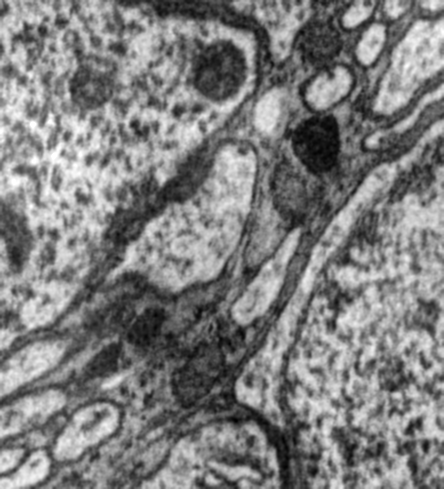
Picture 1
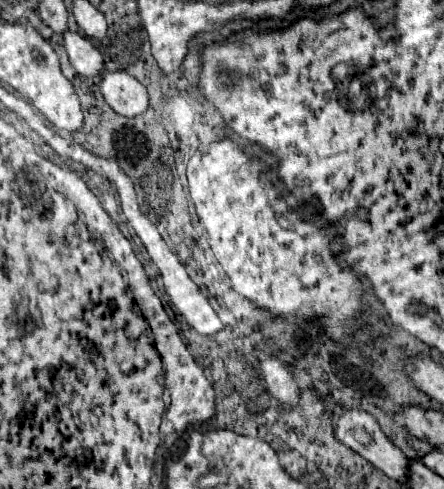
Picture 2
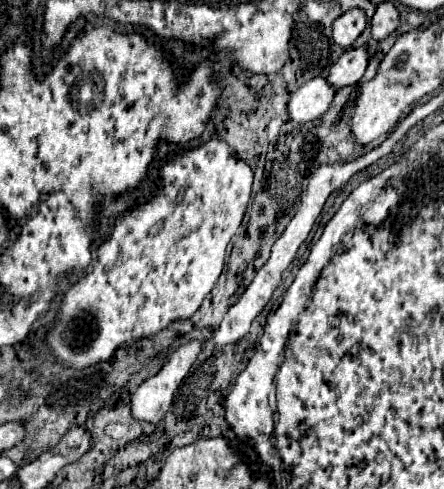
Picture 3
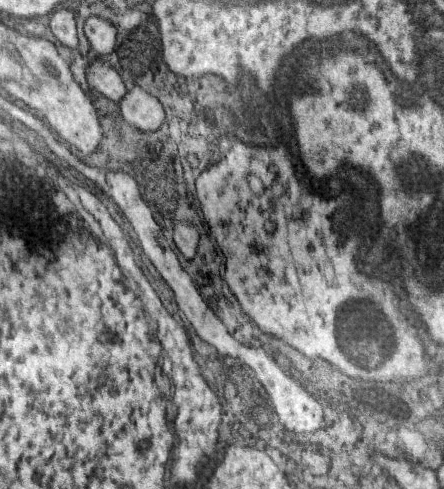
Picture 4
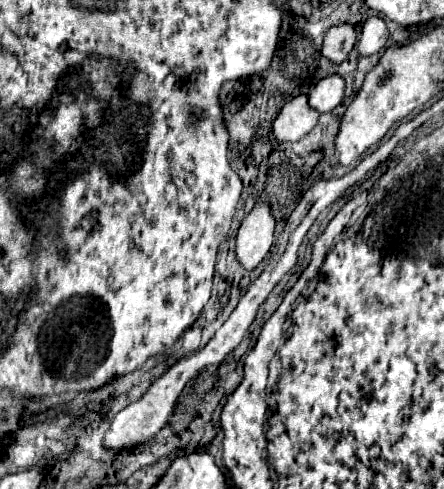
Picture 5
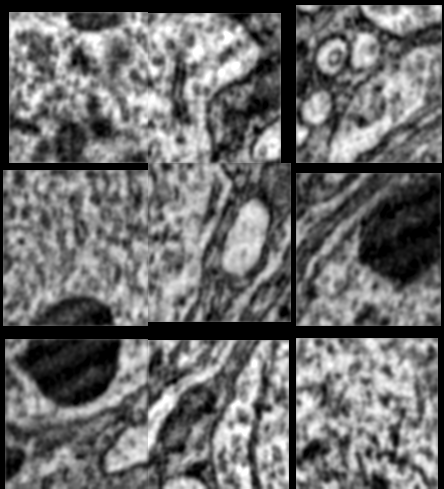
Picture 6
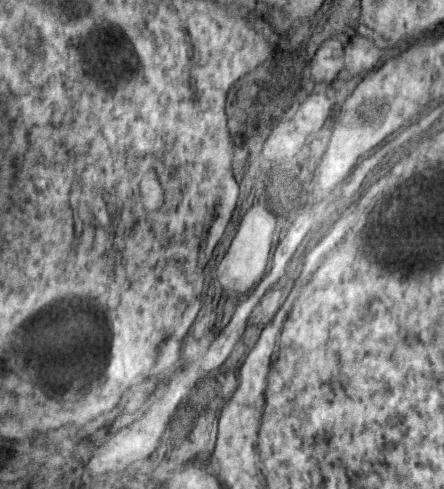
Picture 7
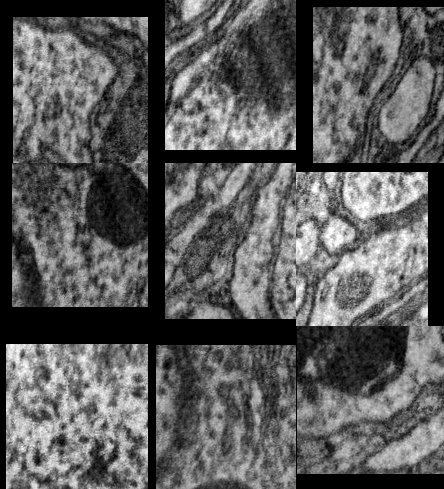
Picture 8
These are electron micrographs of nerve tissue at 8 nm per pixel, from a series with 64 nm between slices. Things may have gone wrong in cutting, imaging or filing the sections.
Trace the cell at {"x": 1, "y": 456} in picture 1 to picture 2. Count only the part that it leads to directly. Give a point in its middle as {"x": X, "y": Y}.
{"x": 443, "y": 465}

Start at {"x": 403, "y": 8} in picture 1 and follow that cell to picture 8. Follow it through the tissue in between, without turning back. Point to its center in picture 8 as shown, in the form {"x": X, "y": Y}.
{"x": 337, "y": 235}

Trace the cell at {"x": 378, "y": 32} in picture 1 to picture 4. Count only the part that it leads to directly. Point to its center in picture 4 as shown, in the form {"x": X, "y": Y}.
{"x": 109, "y": 85}

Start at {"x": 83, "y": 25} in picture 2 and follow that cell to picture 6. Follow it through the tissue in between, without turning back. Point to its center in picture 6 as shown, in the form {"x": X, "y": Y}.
{"x": 331, "y": 59}

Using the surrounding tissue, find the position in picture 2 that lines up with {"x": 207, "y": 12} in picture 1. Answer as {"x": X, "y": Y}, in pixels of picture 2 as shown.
{"x": 236, "y": 12}

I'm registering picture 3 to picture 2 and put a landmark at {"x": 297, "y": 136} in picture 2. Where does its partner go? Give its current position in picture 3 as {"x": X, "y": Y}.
{"x": 146, "y": 136}

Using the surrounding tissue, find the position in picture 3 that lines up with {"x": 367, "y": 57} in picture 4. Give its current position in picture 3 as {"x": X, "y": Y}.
{"x": 76, "y": 57}

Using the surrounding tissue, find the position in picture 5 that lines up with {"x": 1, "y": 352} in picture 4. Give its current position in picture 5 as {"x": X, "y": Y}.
{"x": 442, "y": 352}

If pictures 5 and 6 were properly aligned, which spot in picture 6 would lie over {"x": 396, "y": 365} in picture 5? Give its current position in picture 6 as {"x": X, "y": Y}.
{"x": 390, "y": 377}

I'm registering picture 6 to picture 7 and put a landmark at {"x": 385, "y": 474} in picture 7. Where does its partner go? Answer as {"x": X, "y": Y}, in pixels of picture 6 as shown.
{"x": 379, "y": 486}

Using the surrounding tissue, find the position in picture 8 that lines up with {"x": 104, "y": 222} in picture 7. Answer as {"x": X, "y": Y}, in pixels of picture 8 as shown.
{"x": 260, "y": 403}

